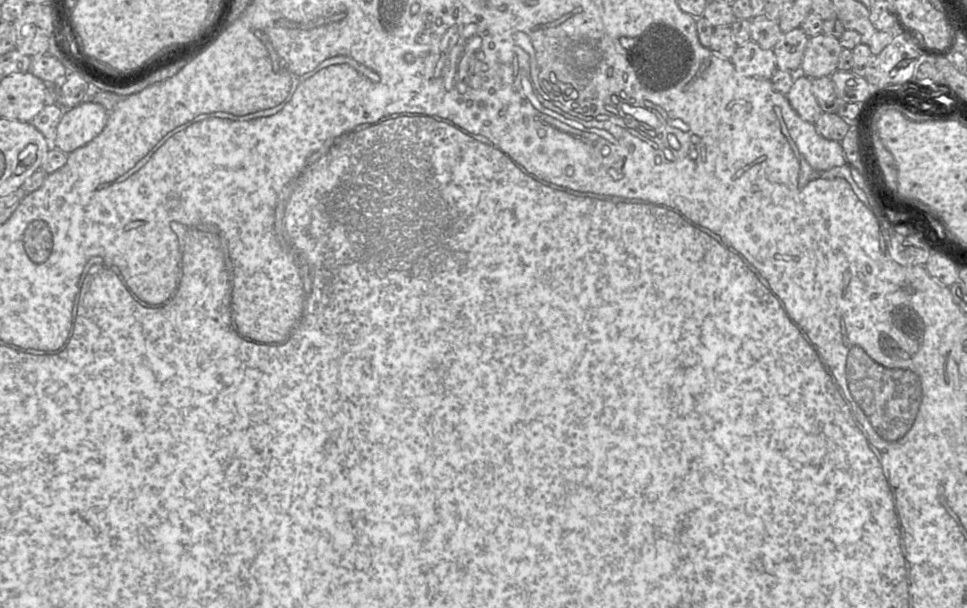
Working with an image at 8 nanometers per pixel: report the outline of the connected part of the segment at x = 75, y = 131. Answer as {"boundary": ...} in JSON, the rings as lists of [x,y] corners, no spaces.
{"boundary":[[[85,102],[64,112],[52,144],[66,154],[94,140],[104,130],[109,117],[101,104]]]}

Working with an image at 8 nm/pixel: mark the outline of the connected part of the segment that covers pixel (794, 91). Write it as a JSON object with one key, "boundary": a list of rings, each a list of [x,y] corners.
{"boundary":[[[797,73],[786,98],[793,110],[809,123],[814,124],[822,113],[812,93],[812,79],[802,73]]]}

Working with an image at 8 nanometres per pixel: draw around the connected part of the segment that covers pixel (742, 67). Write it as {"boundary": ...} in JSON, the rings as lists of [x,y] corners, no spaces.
{"boundary":[[[754,41],[739,44],[730,61],[739,73],[761,79],[770,79],[777,69],[773,49],[764,49]]]}

